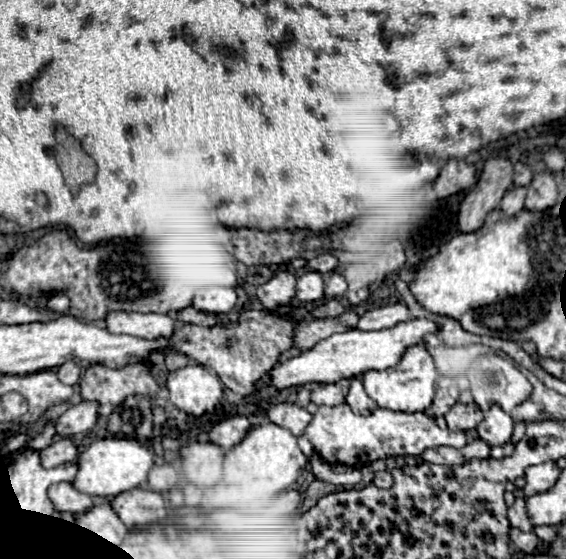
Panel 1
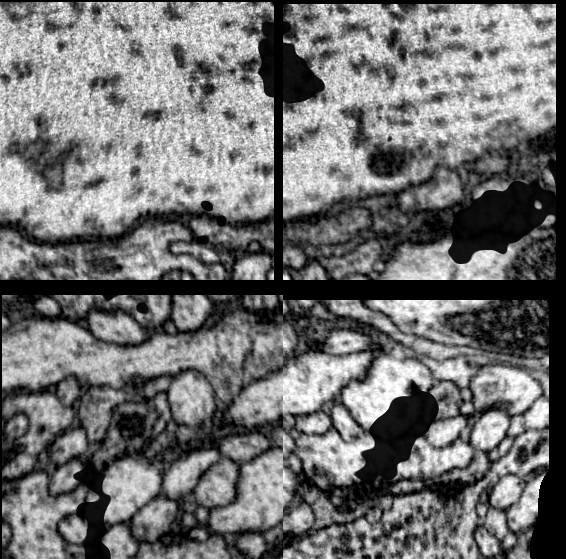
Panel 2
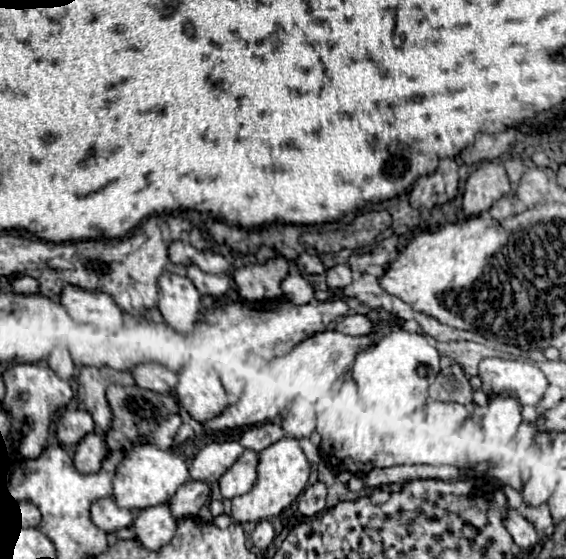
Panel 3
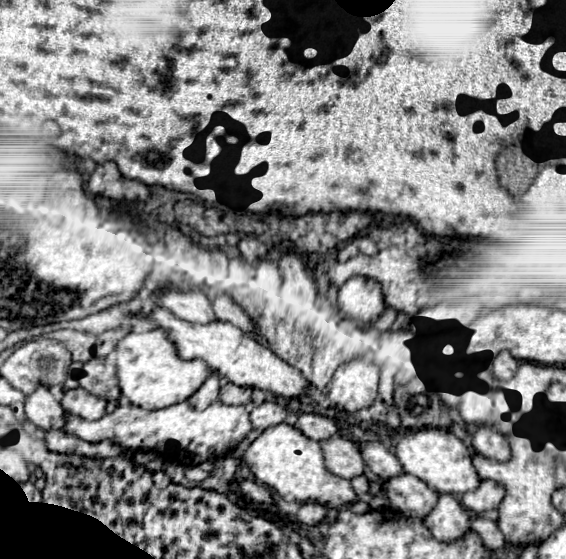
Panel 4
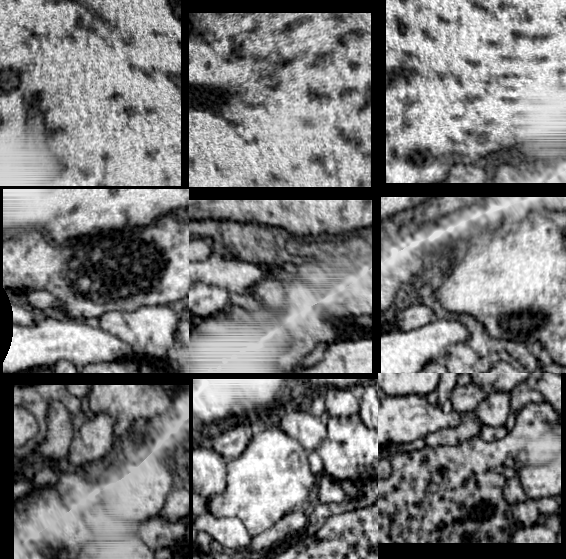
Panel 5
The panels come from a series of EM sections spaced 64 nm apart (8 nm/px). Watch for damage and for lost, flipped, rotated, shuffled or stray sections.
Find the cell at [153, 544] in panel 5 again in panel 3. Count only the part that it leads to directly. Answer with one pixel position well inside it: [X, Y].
[195, 494]

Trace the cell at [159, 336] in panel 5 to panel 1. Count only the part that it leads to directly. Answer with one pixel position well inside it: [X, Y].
[145, 326]

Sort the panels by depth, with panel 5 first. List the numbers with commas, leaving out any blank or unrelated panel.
5, 1, 4, 2, 3

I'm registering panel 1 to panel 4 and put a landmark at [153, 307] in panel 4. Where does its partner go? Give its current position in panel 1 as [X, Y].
[404, 320]

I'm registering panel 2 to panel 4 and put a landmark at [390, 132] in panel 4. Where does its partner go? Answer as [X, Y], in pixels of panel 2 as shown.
[170, 135]

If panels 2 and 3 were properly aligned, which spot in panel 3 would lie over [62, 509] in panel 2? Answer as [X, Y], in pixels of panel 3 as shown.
[88, 492]

